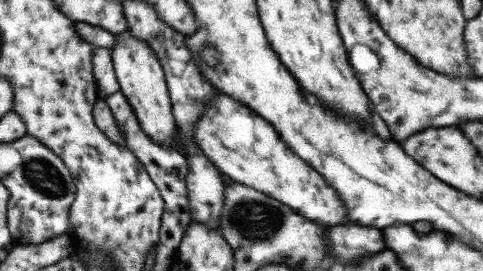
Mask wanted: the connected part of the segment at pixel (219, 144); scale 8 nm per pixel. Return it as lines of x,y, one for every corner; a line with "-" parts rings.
218,90
217,98
209,103
204,117
196,125
196,138
201,150
230,181
254,187
263,195
286,203
292,211
298,211
298,215
328,228
346,224
344,207
334,189
328,187
324,179
304,163
305,160
298,159
276,131
252,108

